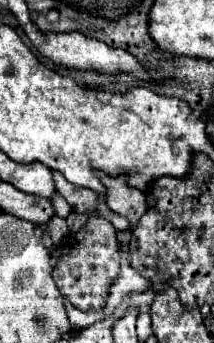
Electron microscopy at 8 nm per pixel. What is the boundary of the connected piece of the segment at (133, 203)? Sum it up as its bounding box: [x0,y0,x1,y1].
[94,170,146,226]

